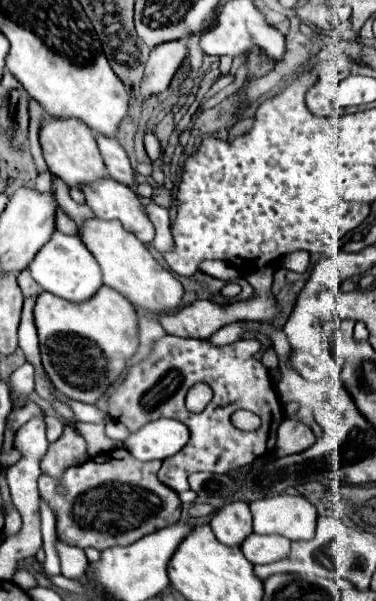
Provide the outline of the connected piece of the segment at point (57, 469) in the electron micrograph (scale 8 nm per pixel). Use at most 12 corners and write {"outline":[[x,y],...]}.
{"outline":[[69,424],[49,444],[41,472],[55,480],[87,458],[85,438]]}

